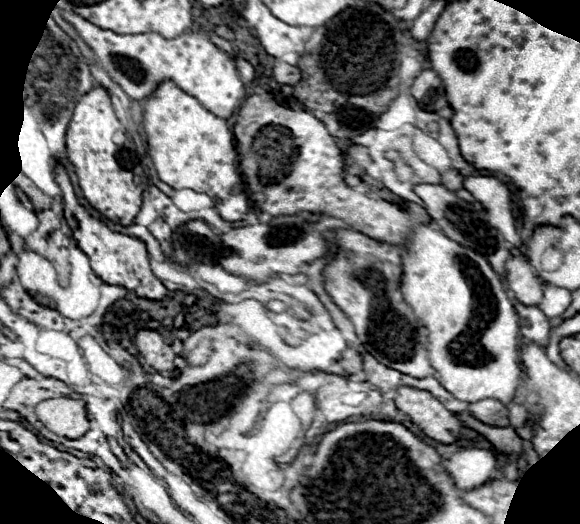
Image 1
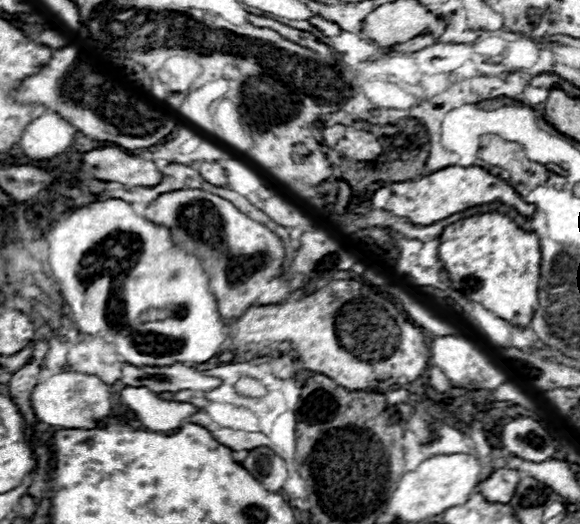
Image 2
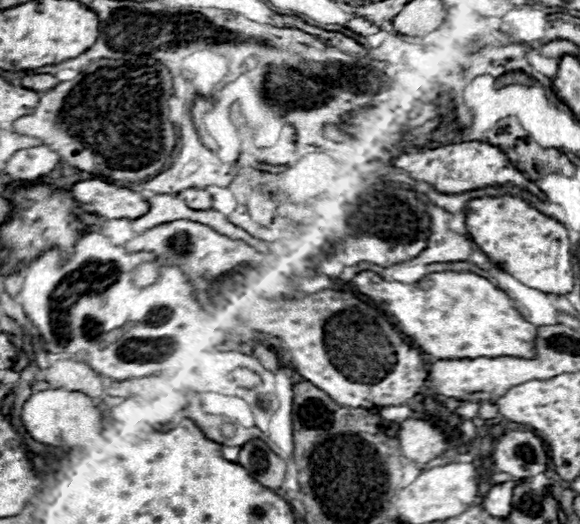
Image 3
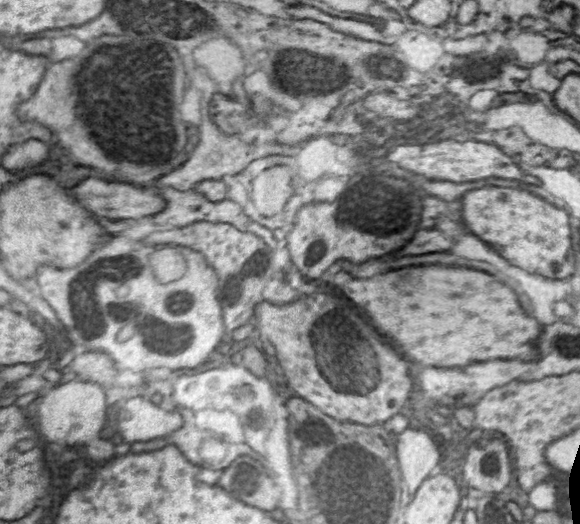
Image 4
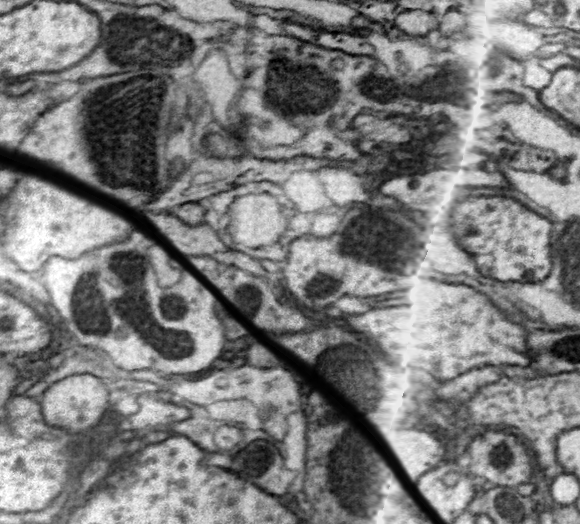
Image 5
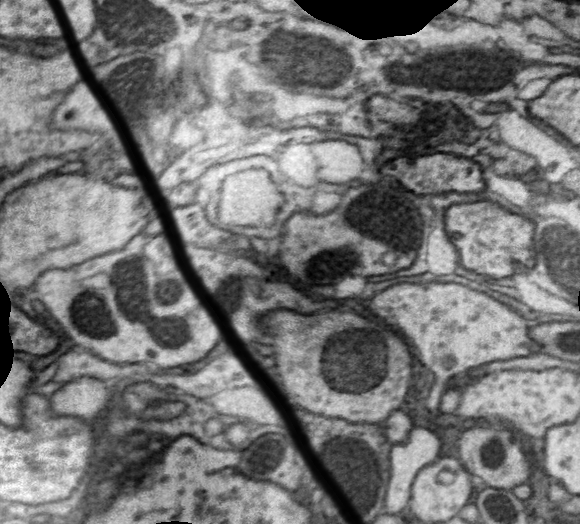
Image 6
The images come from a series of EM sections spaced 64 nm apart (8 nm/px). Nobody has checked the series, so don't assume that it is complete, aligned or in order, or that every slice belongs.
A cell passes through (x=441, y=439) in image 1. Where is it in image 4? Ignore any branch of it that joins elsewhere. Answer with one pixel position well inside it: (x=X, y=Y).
(x=109, y=200)

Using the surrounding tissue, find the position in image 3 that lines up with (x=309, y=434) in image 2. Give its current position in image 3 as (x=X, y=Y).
(x=305, y=437)

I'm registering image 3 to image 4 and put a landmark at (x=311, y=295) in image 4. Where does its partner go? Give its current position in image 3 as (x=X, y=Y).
(x=330, y=292)

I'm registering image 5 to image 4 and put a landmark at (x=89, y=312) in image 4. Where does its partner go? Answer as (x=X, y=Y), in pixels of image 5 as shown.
(x=88, y=304)

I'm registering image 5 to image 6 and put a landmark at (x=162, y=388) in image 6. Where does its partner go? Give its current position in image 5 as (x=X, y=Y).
(x=160, y=395)

